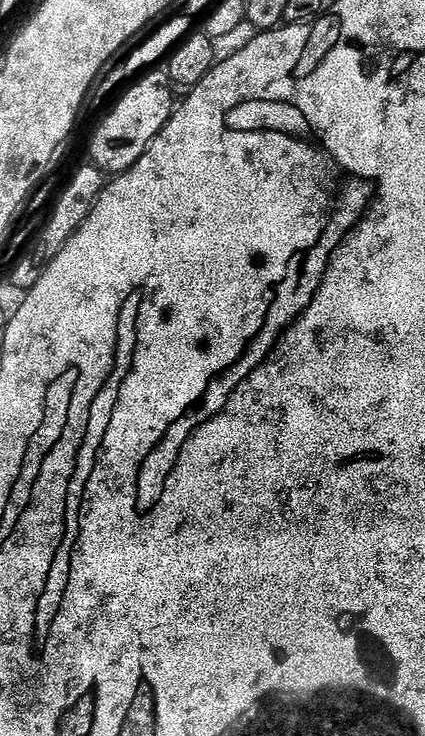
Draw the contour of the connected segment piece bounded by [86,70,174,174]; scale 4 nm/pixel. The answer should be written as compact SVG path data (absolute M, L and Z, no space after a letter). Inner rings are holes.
M153 70L129 83L126 94L105 114L92 133L87 145L87 159L100 172L119 174L125 172L150 146L150 142L166 126L174 111L173 89L168 82L167 71Z

